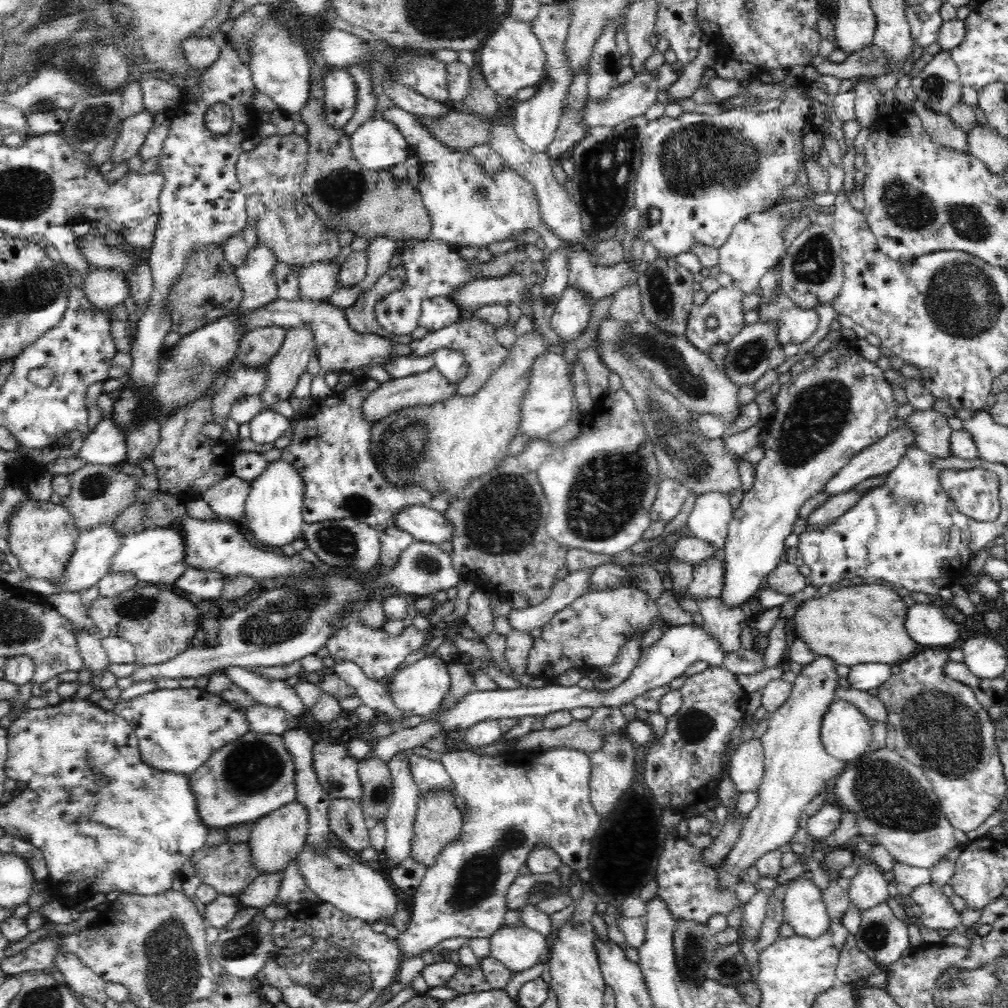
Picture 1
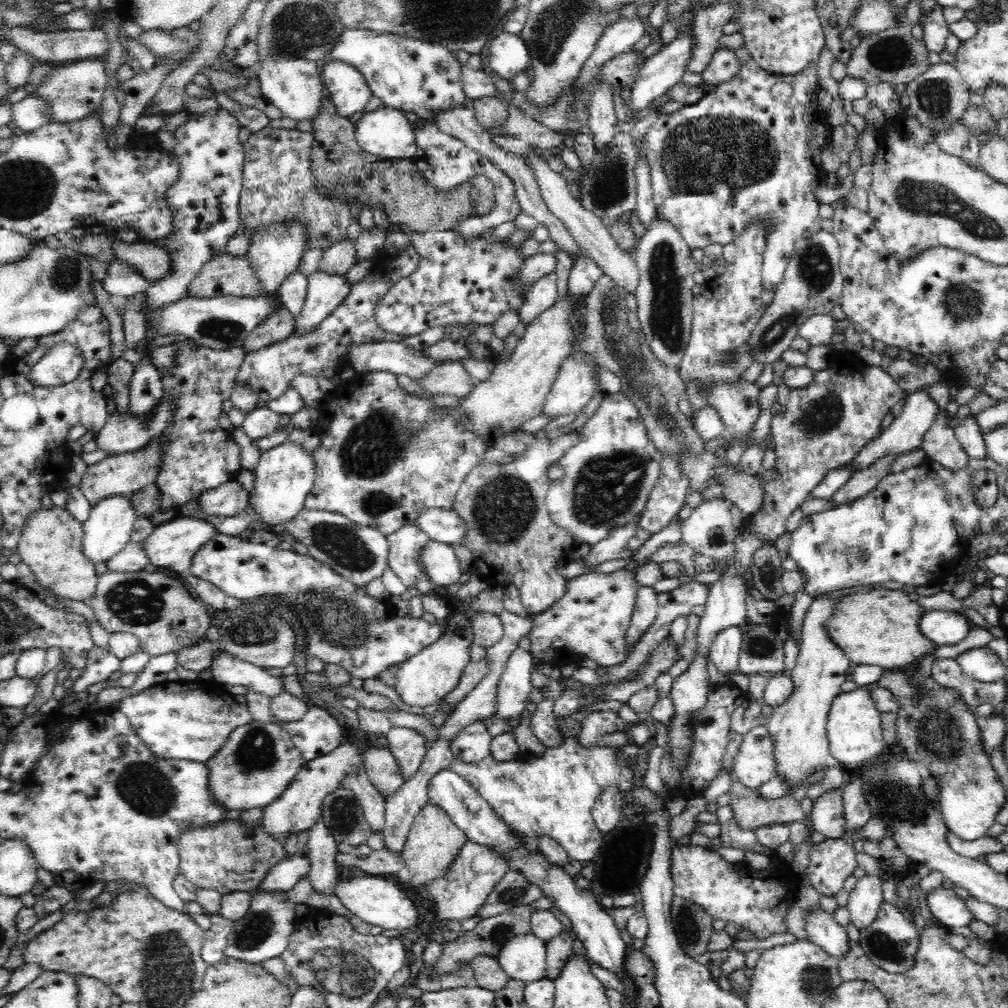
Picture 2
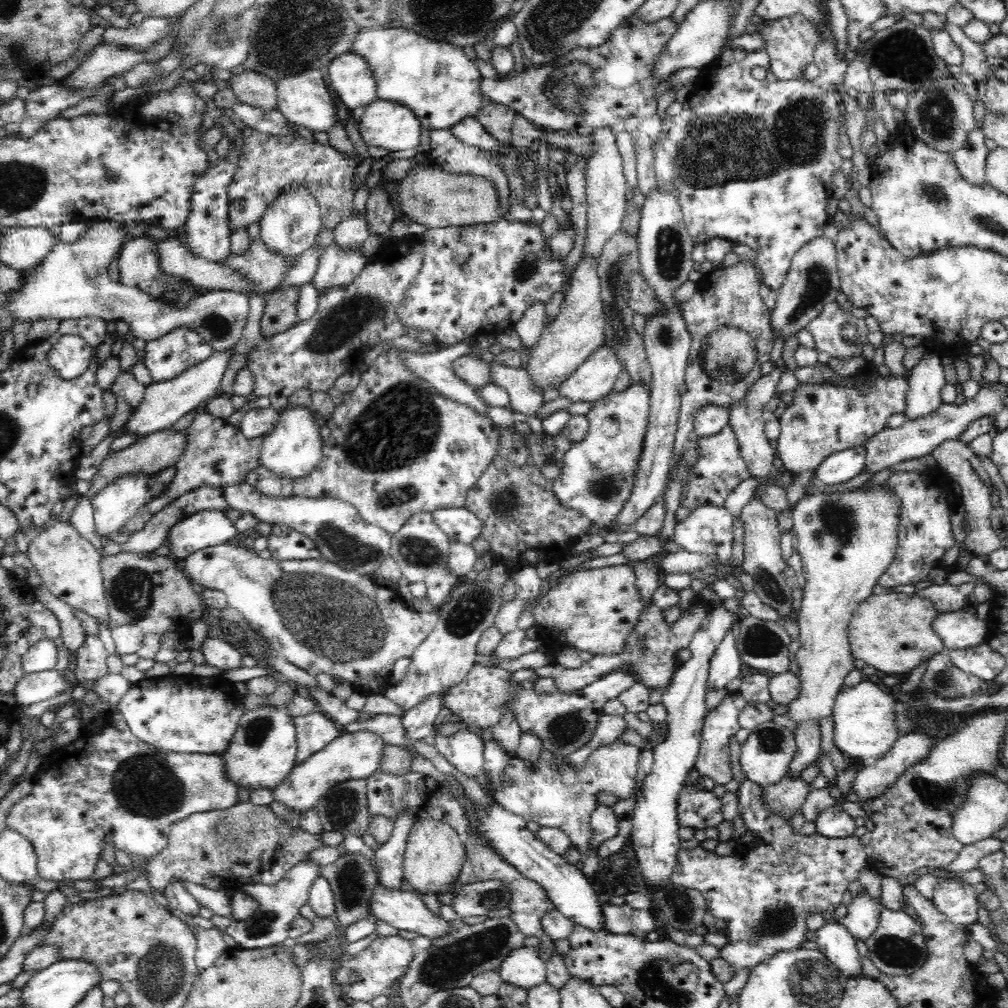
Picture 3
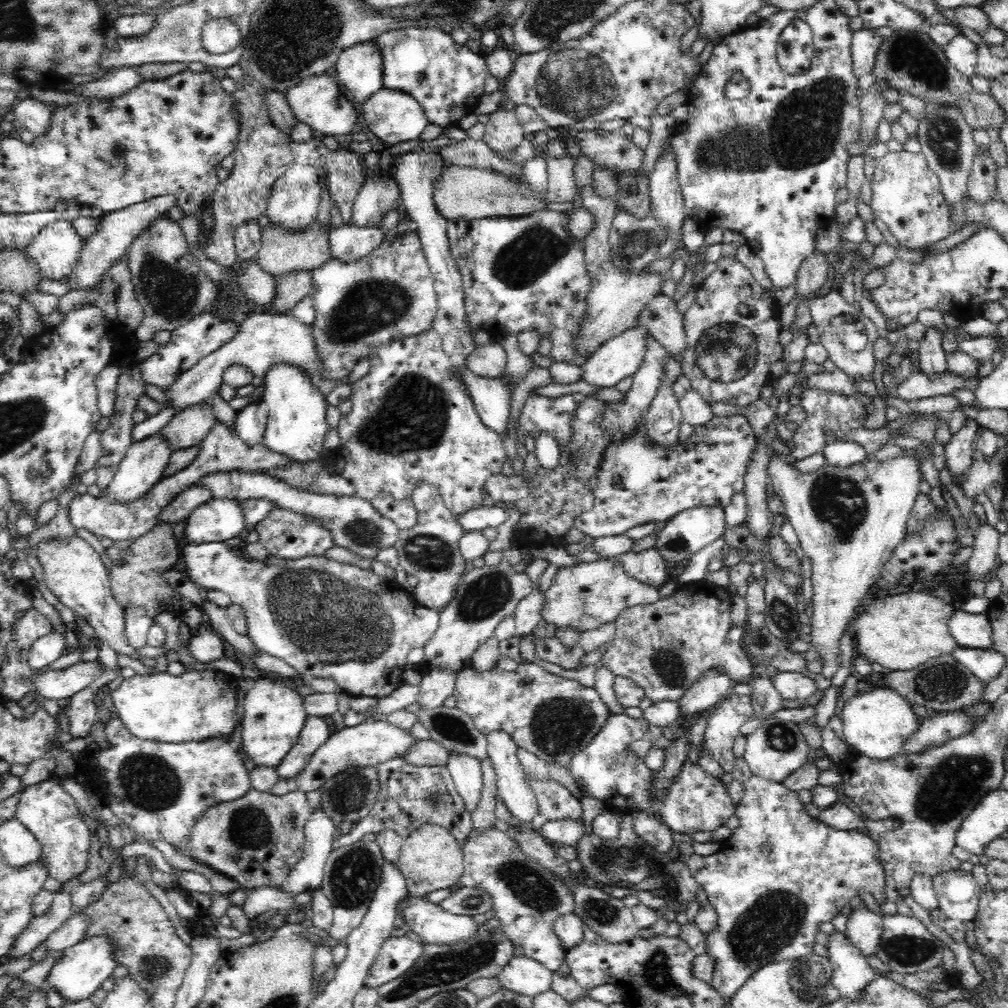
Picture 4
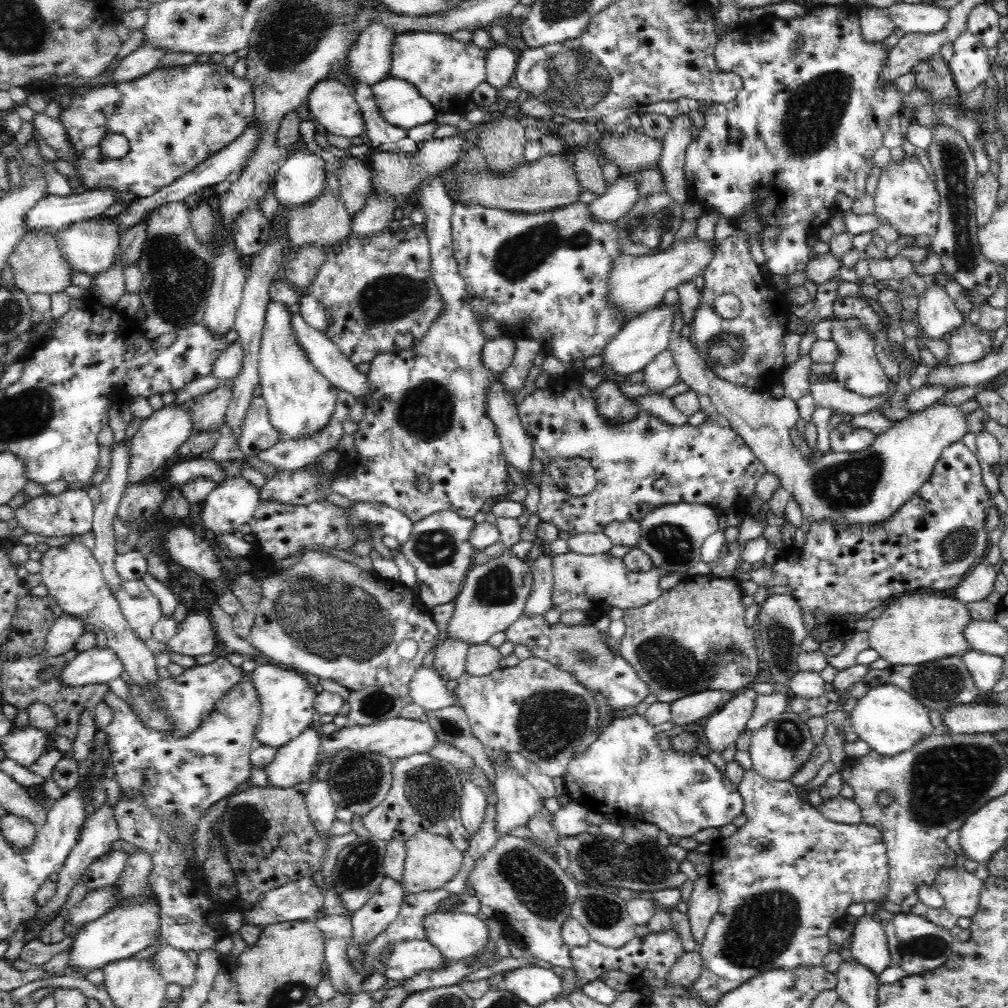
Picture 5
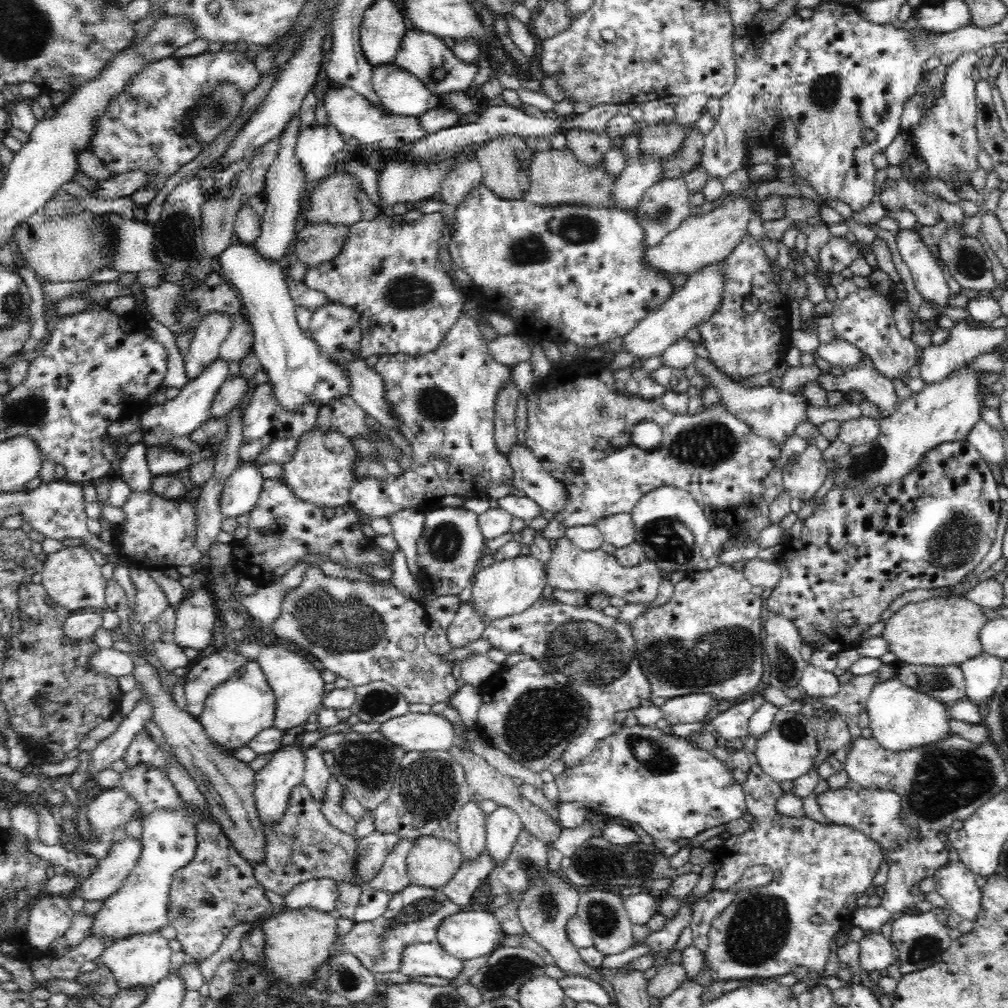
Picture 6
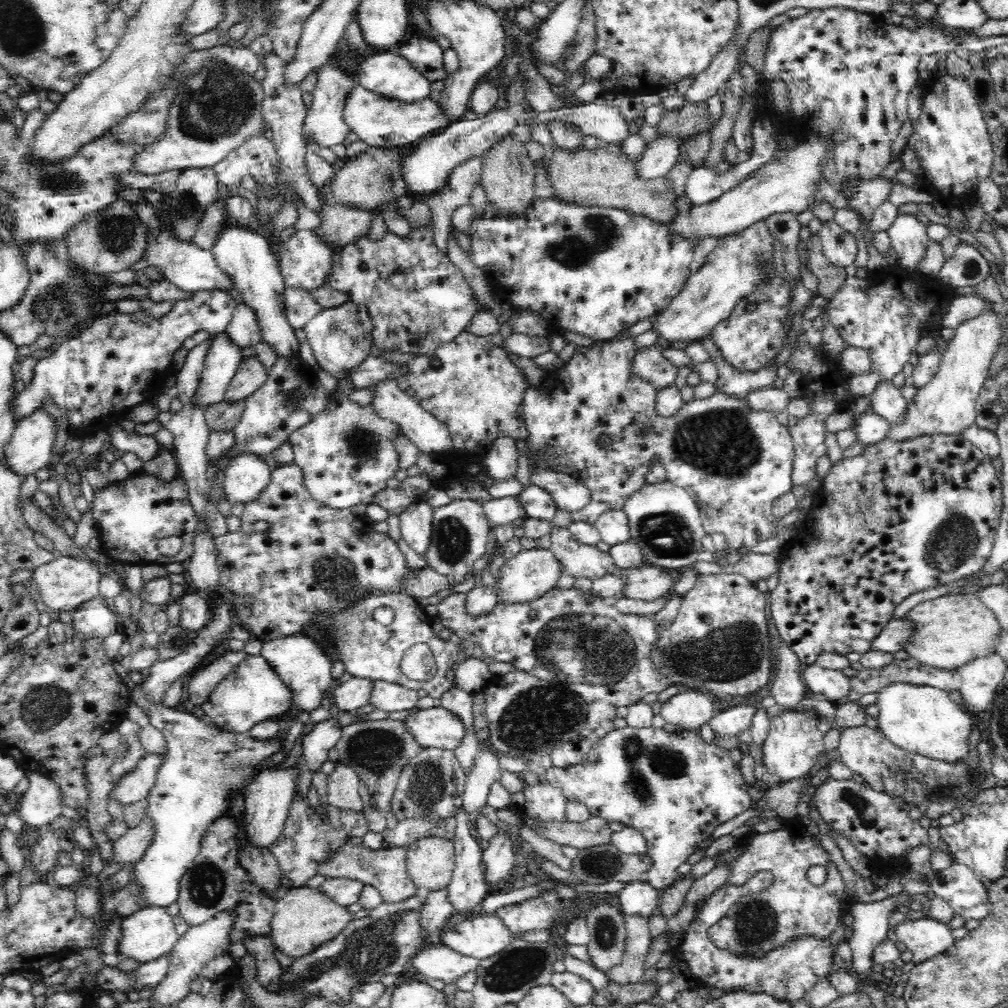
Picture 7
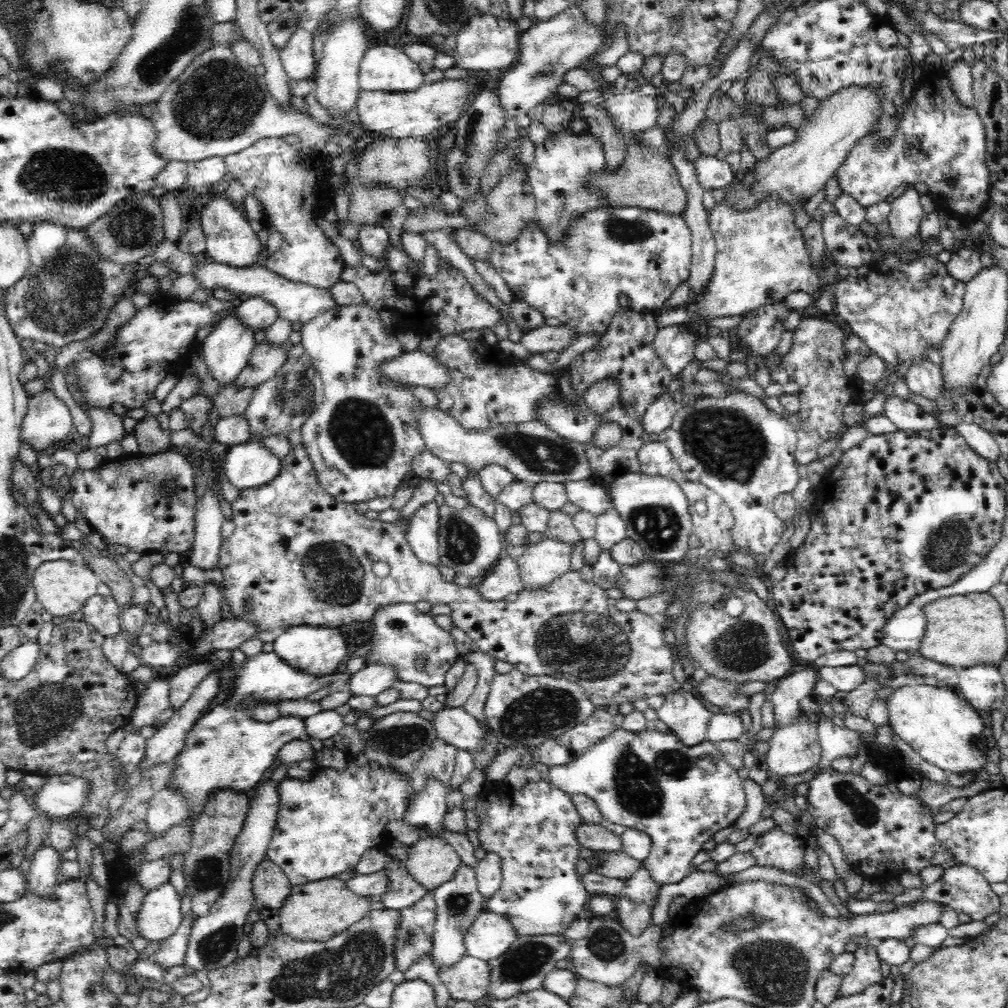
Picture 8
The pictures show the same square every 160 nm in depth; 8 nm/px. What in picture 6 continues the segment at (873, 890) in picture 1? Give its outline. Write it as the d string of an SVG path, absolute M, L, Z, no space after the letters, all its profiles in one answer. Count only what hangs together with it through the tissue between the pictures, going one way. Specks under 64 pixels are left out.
M870 932L864 935L859 943L860 966L865 971L888 969L896 961L892 955L892 943L880 932Z

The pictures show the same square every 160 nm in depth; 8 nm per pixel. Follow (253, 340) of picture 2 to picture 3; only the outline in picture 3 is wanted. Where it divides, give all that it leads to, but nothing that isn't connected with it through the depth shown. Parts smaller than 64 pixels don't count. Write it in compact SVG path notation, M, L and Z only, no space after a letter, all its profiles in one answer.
M300 286L277 287L274 291L264 294L266 306L260 324L264 339L281 334L298 323L297 303L300 288Z

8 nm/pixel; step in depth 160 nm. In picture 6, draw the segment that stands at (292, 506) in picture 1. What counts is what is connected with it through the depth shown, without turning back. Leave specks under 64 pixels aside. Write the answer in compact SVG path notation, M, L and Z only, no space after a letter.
M235 239L231 245L228 245L228 248L216 256L216 265L217 271L223 279L238 294L242 294L242 307L246 309L246 315L248 315L253 329L252 352L260 360L260 370L267 372L268 383L272 385L272 393L276 395L276 401L283 407L282 410L296 412L296 410L302 410L302 406L306 406L306 404L318 404L325 407L330 404L332 399L350 394L350 377L346 375L346 369L324 358L317 343L313 339L306 338L303 334L304 331L300 329L296 319L298 307L291 298L286 270L282 269L276 261L262 257L254 243L249 245Z

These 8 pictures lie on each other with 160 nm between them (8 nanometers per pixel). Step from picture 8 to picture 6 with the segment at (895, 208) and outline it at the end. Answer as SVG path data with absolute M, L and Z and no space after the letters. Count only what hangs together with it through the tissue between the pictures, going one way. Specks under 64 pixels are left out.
M899 229L895 234L899 255L911 271L923 300L937 307L950 307L951 291L943 270L938 266L930 246L925 244L915 229Z

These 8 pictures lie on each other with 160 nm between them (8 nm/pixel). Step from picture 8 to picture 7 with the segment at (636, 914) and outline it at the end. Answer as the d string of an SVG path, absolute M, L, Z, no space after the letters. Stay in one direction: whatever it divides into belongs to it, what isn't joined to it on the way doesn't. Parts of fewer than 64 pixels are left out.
M624 914L627 943L624 956L614 968L610 968L608 977L620 984L640 983L644 976L644 960L653 938L650 936L648 917Z

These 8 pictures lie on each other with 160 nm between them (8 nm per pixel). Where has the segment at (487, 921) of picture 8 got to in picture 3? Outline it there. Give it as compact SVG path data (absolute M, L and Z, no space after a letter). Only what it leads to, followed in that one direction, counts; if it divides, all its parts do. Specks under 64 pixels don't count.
M380 884L373 889L370 916L398 930L416 932L431 939L451 933L452 923L430 912L419 894L403 889L384 889Z

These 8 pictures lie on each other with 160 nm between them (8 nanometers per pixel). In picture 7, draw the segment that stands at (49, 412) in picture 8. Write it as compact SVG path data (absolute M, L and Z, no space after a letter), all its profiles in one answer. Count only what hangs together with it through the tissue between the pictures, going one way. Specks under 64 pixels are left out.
M38 408L32 416L18 422L10 442L4 446L4 461L18 476L51 468L52 446L57 432L58 426L52 416Z

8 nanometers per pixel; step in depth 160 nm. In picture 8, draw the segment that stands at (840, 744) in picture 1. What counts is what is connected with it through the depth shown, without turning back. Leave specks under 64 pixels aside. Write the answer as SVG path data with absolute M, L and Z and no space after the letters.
M910 684L899 688L895 688L895 691L887 699L888 699L888 718L889 718L888 725L892 728L892 732L896 733L898 737L900 737L902 740L906 741L910 746L912 746L913 750L918 755L920 755L921 758L924 758L931 765L939 767L940 769L945 771L946 774L976 773L977 771L984 770L983 766L987 763L987 761L990 761L991 759L994 758L992 754L987 754L987 750L992 749L991 745L992 743L988 739L985 739L985 737L982 734L985 728L982 716L978 713L976 709L968 705L968 703L964 699L960 698L956 689L949 687L938 687L926 684L919 684L919 685Z

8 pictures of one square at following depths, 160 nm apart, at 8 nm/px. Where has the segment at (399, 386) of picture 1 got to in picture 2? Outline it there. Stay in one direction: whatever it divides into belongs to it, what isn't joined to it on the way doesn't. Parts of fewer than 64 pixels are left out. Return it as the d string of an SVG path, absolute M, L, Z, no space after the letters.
M445 362L432 368L422 380L416 380L427 393L418 397L430 399L430 394L450 394L457 397L466 397L474 390L478 380L472 378L461 362Z

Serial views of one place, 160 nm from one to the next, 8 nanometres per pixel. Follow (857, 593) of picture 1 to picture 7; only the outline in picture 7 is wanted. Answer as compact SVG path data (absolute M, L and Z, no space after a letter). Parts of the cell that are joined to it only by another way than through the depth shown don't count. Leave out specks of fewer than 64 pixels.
M946 594L931 600L918 603L905 615L912 621L912 638L906 642L904 650L910 657L920 661L924 665L938 667L944 670L959 669L970 660L984 658L995 652L996 638L1000 636L1003 628L998 617L975 594Z

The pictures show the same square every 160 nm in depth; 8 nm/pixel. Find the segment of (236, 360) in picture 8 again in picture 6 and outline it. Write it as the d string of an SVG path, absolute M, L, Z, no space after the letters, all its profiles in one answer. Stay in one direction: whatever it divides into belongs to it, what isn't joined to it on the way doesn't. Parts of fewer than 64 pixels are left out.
M219 358L216 362L212 362L212 365L208 365L195 379L188 381L175 398L167 400L161 406L149 406L146 408L146 412L142 410L140 412L142 414L139 414L135 419L142 423L140 426L144 432L142 443L146 445L146 448L171 448L170 440L175 436L189 436L196 428L200 428L204 422L211 419L212 402L214 402L222 384L234 370L234 367Z

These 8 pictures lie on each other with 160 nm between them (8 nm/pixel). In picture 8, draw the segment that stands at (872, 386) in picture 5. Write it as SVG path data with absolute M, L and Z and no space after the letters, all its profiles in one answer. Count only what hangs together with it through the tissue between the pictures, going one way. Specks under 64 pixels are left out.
M896 395L886 396L884 416L899 429L904 431L935 430L941 428L937 416L924 411L910 400L904 400Z

